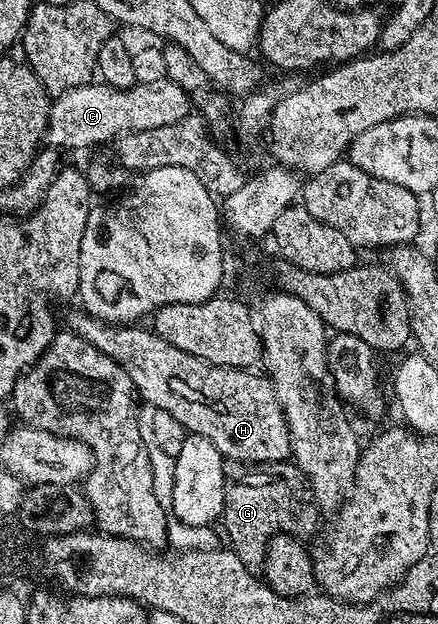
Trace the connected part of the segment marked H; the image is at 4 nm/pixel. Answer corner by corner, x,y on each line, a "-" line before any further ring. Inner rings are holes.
76,308
67,318
66,329
81,340
93,344
93,348
105,352
117,364
121,364
121,368
129,372
129,380
133,380
138,397
144,403
147,401
151,408
171,414
173,420
179,421
187,434
205,436
213,444
213,448
223,454
224,459
283,464
292,457
287,415
278,402
270,377
262,373
251,374
255,372
237,366
212,366
210,362
197,356
189,356
189,352
181,352
181,348
173,348
173,344
161,340
161,336
157,336
150,329
142,330
141,327
139,324
127,324
116,328
112,323
94,318
86,310

